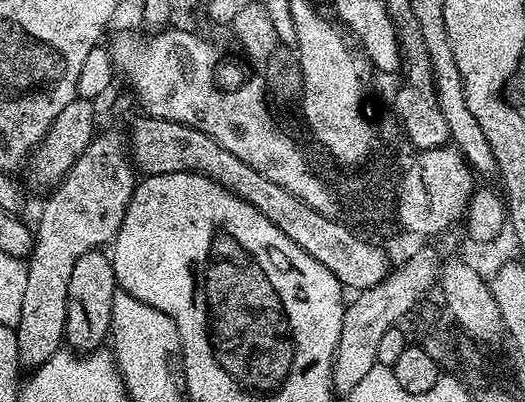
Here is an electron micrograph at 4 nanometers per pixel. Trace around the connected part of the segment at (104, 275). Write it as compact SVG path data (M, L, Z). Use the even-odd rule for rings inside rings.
M100 249L79 256L71 272L71 284L67 284L67 320L65 321L65 342L74 351L90 352L98 349L110 337L113 296L118 293L117 277L108 253Z

